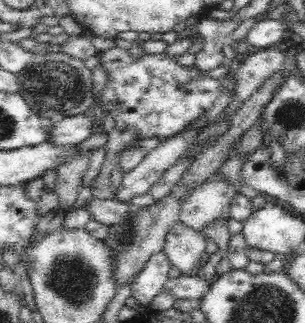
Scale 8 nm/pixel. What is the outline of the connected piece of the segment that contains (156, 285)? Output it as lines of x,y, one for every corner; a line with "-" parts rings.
163,251
153,253
130,284
133,298
138,303
148,306
151,300
162,292
163,285
169,280
167,273
171,267

